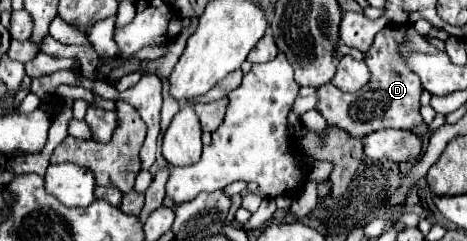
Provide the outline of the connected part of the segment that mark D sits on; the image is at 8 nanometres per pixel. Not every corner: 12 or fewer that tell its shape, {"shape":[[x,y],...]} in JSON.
{"shape":[[407,26],[377,32],[371,80],[355,94],[325,84],[317,110],[355,138],[423,124],[419,76],[403,66]]}

